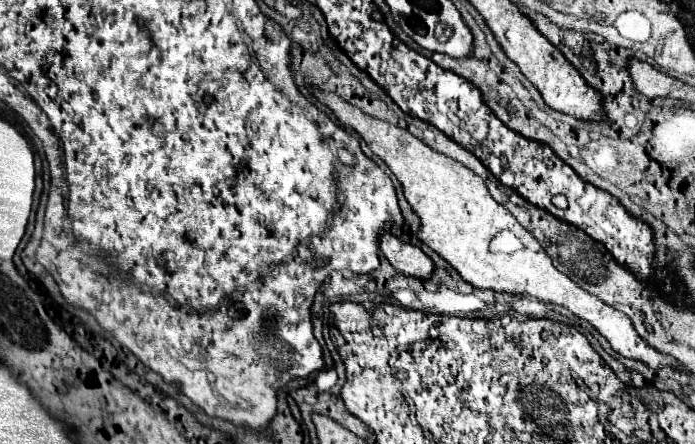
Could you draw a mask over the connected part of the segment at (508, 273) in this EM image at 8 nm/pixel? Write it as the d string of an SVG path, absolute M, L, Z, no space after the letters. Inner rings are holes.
M313 87L311 95L327 105L343 125L355 129L369 145L369 149L387 163L393 175L401 181L403 195L421 221L417 237L439 257L443 257L467 283L477 289L529 293L541 301L563 305L577 317L589 321L619 355L643 361L651 369L661 369L669 363L677 365L671 357L653 351L653 347L647 347L647 343L635 335L633 323L627 319L627 315L599 301L595 295L581 291L581 287L571 279L565 279L565 275L555 269L549 255L535 241L535 237L525 227L521 227L503 205L491 199L487 187L483 187L483 179L479 179L471 169L447 155L433 151L409 131L369 117L355 105L341 99L337 93L327 93ZM499 233L509 235L505 243L499 243Z

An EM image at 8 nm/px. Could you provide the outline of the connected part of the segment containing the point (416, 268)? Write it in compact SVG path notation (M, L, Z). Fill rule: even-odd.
M387 231L379 235L379 249L385 259L403 275L425 279L433 271L431 259L419 247L405 243Z

